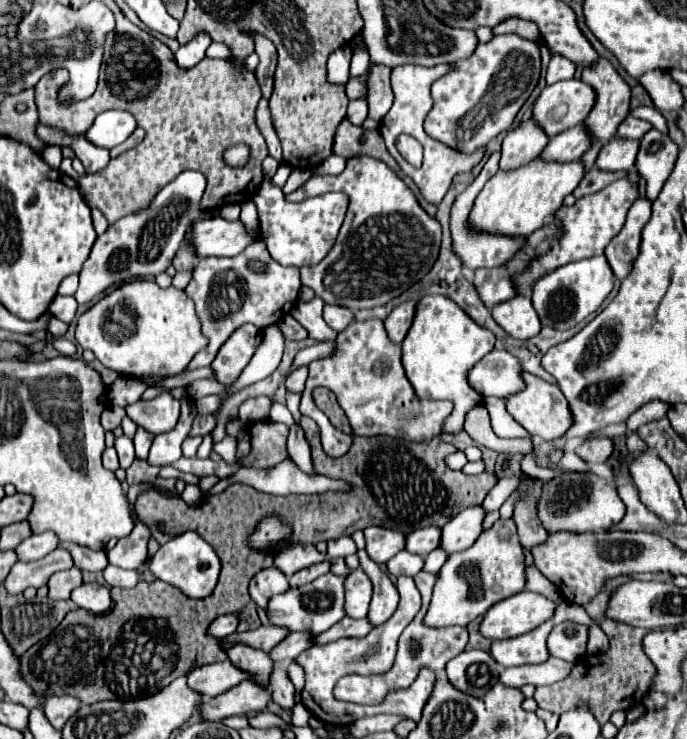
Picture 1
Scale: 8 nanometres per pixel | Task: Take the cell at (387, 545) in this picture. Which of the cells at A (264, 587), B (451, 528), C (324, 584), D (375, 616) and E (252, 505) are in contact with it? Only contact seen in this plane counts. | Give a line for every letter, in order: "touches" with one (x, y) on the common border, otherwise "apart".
A: apart
B: apart
C: apart
D: touches (373, 559)
E: touches (385, 527)

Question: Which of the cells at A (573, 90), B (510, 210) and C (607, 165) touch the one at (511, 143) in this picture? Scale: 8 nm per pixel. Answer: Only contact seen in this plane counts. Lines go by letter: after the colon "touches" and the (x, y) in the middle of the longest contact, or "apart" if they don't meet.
A: touches (540, 126)
B: touches (520, 166)
C: apart

